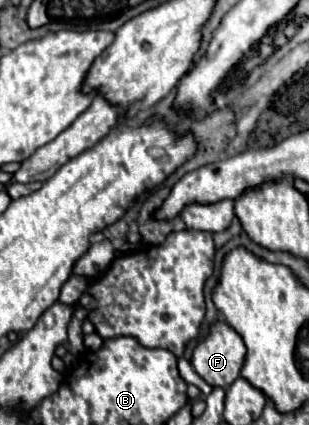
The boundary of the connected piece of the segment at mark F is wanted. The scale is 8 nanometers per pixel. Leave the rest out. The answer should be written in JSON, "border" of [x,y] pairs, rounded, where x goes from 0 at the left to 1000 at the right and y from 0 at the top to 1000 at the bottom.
{"border":[[[689,762],[683,786],[625,824],[618,856],[631,875],[689,913],[741,913],[786,866],[799,819],[780,791],[722,762]]]}

